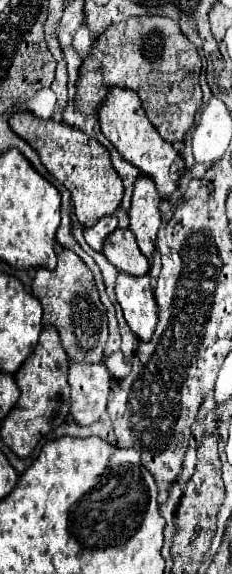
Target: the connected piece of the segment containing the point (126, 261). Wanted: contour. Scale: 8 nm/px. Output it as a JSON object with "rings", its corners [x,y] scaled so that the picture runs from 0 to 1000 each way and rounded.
{"rings":[[[496,399],[444,430],[444,444],[522,472],[573,483],[642,476],[642,455],[591,430],[582,409],[565,399]]]}

